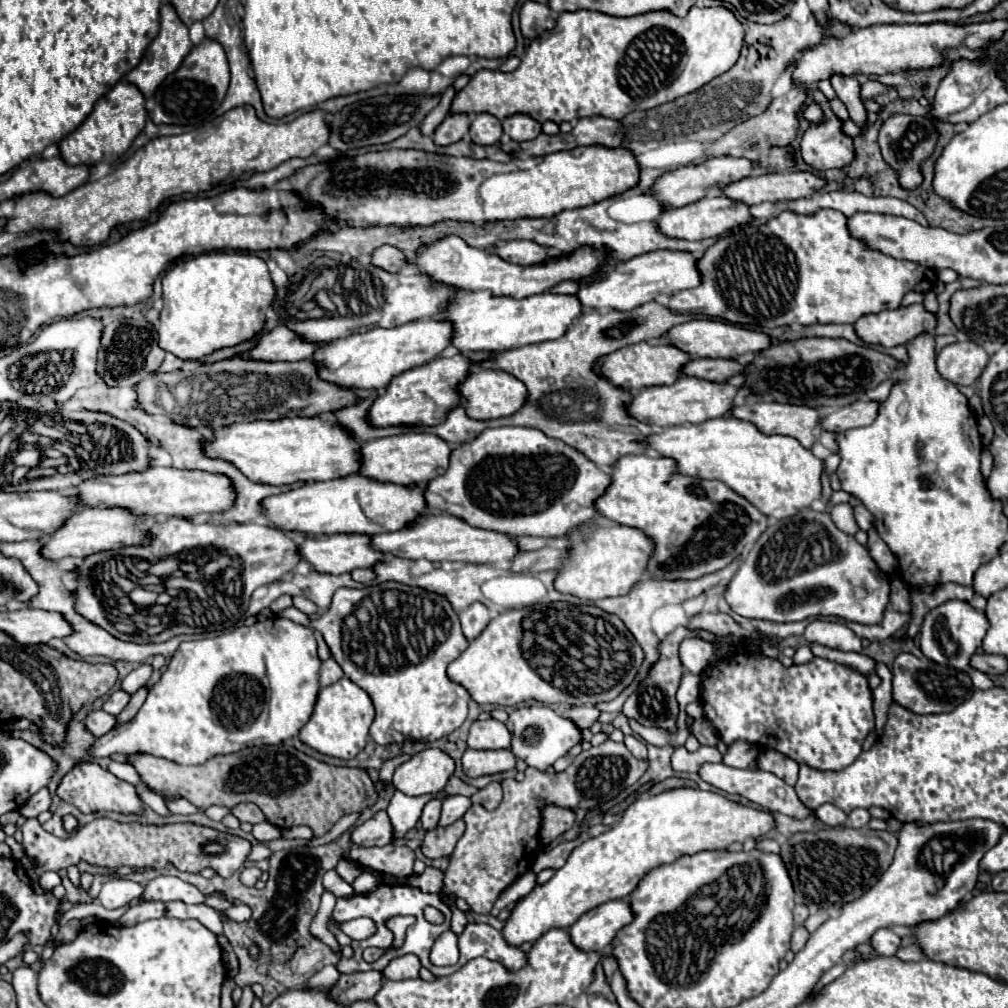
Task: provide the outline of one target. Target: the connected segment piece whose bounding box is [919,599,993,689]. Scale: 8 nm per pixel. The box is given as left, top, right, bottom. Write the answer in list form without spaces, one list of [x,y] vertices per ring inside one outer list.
[[[957,599],[945,601],[925,615],[923,625],[921,625],[921,633],[919,633],[919,647],[921,647],[923,655],[933,659],[935,663],[965,671],[977,689],[991,689],[993,681],[985,673],[971,667],[971,657],[981,647],[987,629],[989,629],[989,621],[983,611],[977,611],[967,601],[957,601]]]

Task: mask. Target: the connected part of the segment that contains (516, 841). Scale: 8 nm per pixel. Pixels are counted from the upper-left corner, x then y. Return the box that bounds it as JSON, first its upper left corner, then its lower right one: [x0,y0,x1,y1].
[441,741,649,935]

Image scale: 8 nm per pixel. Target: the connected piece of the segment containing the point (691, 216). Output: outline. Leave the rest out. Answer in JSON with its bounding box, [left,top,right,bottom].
[659,195,753,239]

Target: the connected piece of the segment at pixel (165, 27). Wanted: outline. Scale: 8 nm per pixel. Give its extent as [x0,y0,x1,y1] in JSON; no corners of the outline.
[125,3,193,99]

